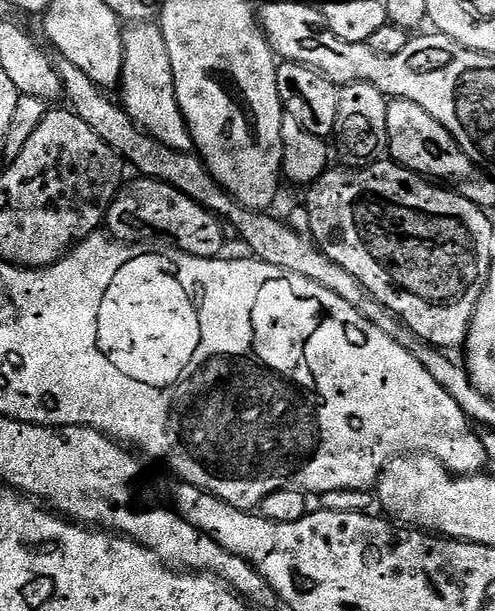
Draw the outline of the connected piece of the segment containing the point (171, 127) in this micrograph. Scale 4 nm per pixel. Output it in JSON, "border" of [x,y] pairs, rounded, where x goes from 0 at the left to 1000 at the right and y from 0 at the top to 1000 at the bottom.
{"border":[[[305,34],[267,43],[263,49],[265,52],[259,49],[248,61],[244,167],[251,182],[257,182],[265,196],[279,201],[299,221],[341,237],[341,244],[386,247],[386,213],[358,165],[354,128],[329,49]]]}

